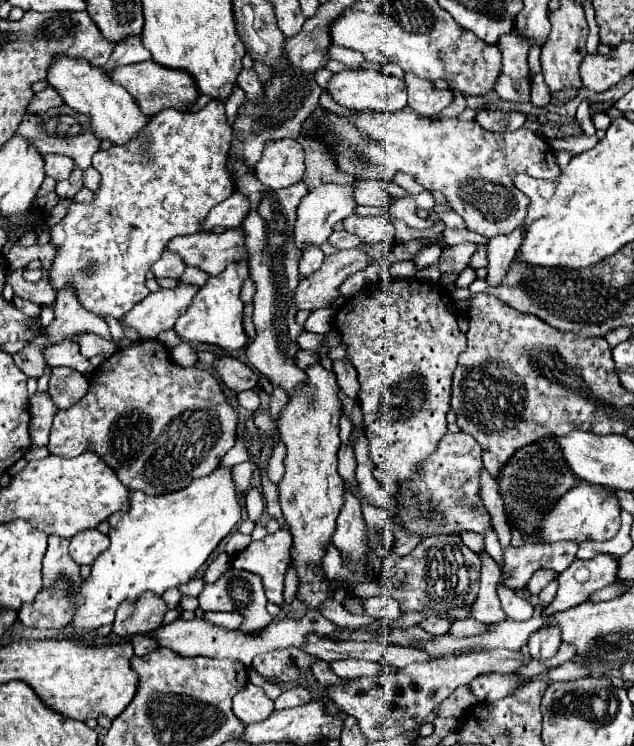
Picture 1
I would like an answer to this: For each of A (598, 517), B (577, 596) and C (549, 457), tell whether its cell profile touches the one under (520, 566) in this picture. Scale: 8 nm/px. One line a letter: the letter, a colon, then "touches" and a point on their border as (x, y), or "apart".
A: touches (560, 540)
B: touches (568, 565)
C: touches (532, 542)

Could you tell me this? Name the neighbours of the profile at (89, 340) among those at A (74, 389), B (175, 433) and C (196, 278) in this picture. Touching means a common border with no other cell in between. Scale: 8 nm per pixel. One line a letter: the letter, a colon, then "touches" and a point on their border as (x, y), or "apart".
A: apart
B: touches (111, 354)
C: apart

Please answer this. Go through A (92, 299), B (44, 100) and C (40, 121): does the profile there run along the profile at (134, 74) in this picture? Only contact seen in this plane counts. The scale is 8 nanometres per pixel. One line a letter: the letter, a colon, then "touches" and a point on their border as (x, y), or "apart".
A: touches (168, 108)
B: apart
C: apart

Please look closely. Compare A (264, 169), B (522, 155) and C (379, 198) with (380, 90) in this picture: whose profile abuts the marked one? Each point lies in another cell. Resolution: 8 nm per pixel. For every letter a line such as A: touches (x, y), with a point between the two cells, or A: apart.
A: apart
B: touches (380, 112)
C: apart

